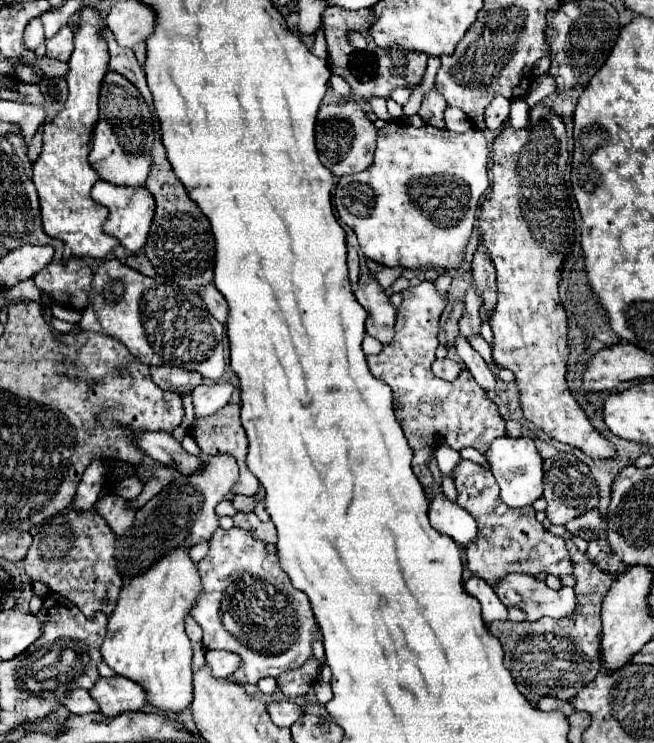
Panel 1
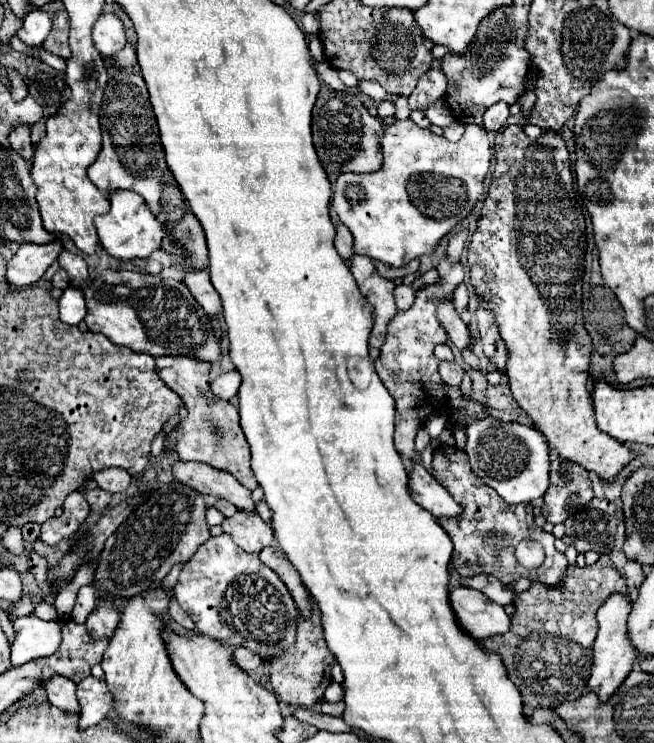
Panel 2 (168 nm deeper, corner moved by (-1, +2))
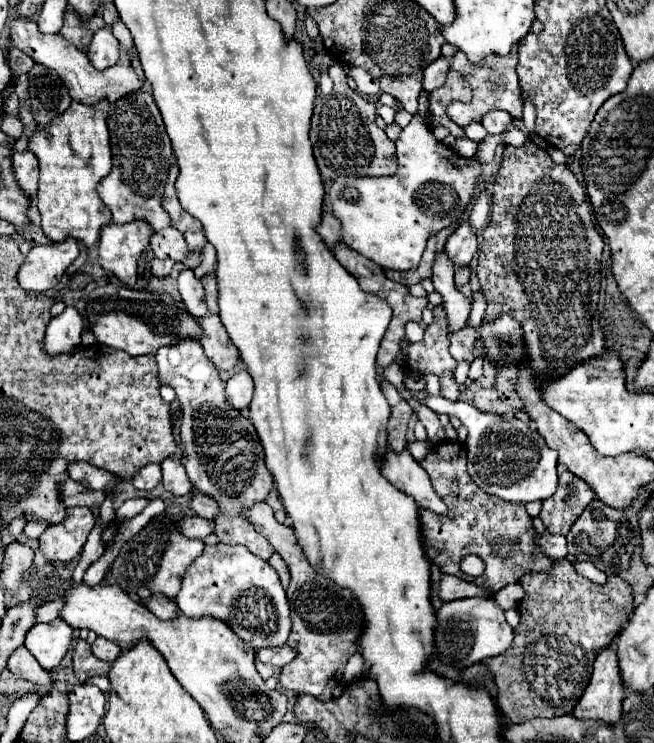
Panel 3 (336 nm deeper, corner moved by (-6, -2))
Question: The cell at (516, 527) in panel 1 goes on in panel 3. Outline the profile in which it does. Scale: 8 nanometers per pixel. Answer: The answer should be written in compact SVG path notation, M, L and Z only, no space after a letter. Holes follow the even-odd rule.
M459 442L433 444L427 458L421 462L433 482L435 492L449 506L447 516L433 514L431 510L421 510L423 542L431 562L435 562L445 574L469 580L459 564L465 556L475 554L485 562L485 572L477 578L471 576L471 582L491 588L491 592L499 592L503 586L519 582L527 572L549 572L555 562L535 542L537 532L533 528L533 518L527 514L525 506L503 502L501 498L477 488L471 482L465 464L465 448Z

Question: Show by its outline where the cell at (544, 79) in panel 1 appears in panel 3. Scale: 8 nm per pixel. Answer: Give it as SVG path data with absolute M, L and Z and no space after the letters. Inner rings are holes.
M509 130L505 132L505 138L503 142L505 144L511 144L511 146L523 146L527 140L531 140L531 132L523 132L523 130Z

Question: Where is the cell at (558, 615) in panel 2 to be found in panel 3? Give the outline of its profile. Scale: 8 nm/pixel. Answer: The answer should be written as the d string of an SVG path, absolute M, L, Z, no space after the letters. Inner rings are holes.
M565 558L557 560L555 568L551 568L549 574L531 572L523 576L521 586L525 588L525 596L517 606L521 622L515 628L513 644L503 654L483 660L497 684L497 704L511 724L523 724L541 716L553 718L573 712L589 684L595 656L613 642L621 624L635 610L631 584L621 576L609 574L605 584L595 584L589 578L581 576Z

